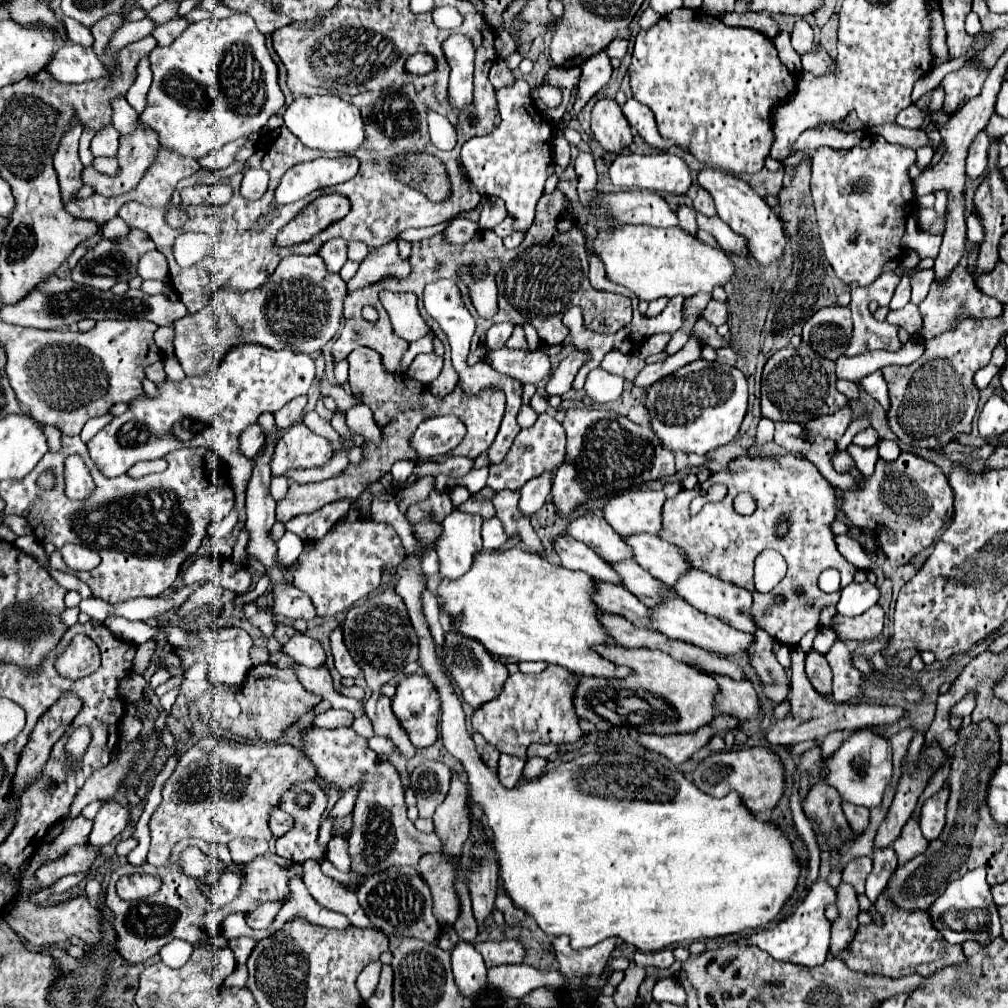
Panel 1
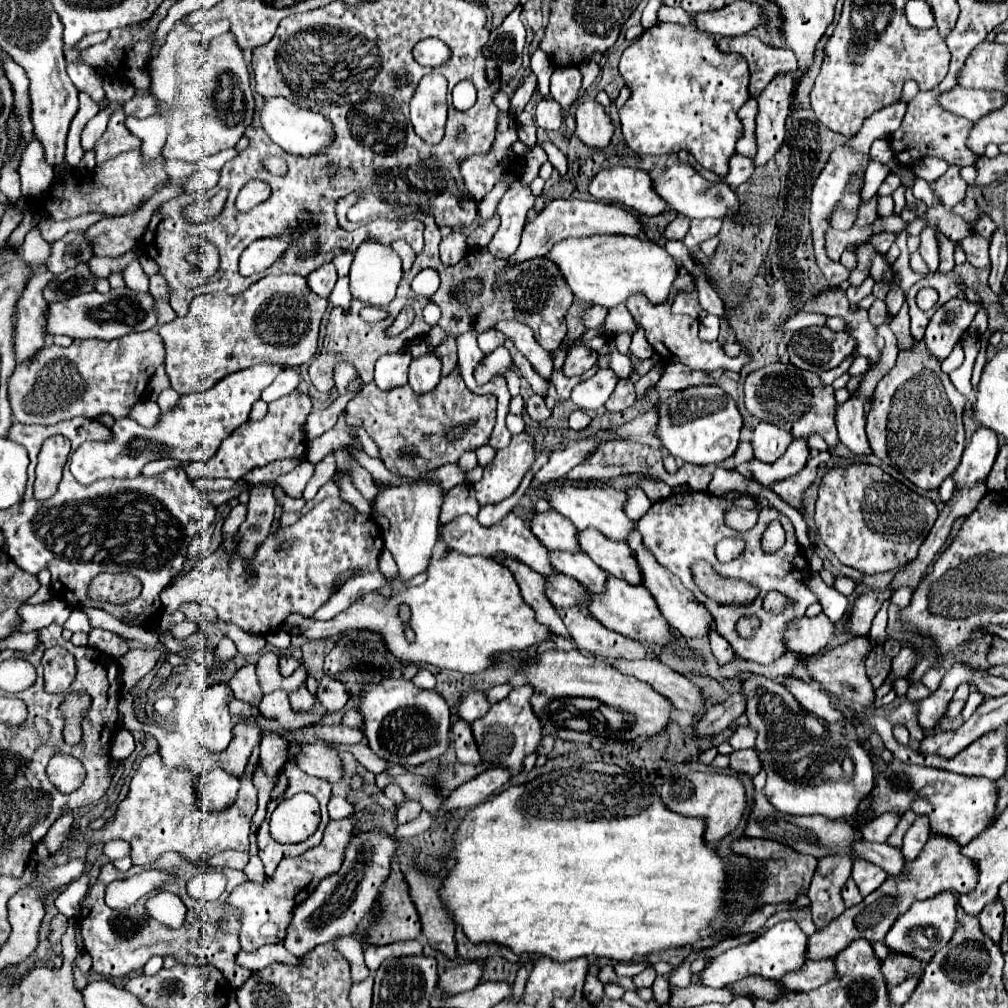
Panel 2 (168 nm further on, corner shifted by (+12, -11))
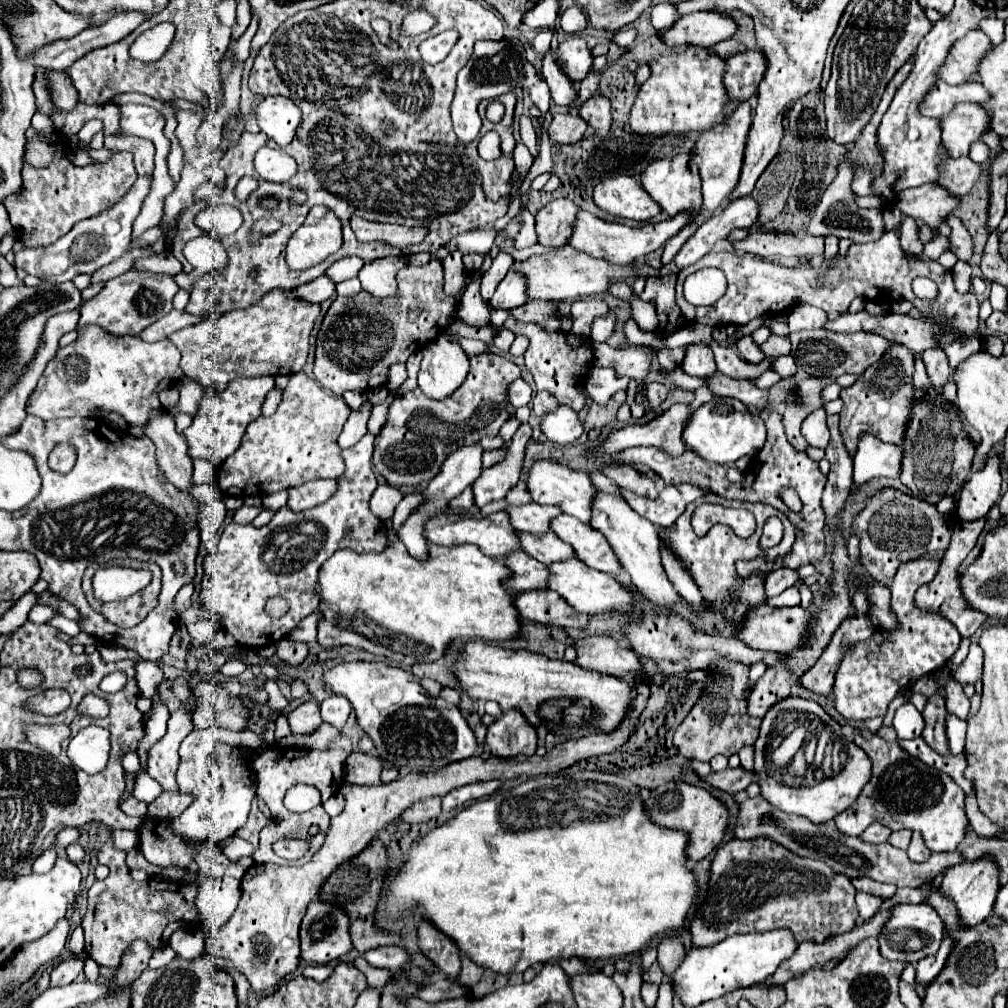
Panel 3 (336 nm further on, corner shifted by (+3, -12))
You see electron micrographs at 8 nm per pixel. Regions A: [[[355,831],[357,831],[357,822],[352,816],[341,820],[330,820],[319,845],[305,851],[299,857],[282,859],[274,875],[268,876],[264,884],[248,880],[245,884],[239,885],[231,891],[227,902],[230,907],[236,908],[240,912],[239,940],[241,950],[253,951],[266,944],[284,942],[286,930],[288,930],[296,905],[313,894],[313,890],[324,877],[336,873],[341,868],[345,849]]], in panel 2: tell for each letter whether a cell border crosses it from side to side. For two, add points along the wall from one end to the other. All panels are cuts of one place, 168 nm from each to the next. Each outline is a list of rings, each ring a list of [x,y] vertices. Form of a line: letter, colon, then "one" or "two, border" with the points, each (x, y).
A: one

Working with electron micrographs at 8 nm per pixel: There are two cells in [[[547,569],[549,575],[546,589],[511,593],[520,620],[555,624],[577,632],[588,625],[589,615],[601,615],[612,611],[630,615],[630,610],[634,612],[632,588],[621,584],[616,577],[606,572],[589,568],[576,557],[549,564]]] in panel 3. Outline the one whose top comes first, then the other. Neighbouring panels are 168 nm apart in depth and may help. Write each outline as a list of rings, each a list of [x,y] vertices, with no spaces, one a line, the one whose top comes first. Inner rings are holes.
[[[576,557],[568,560],[561,560],[547,565],[548,579],[546,589],[556,592],[570,604],[574,611],[581,612],[583,615],[601,615],[604,613],[619,611],[620,613],[630,615],[634,612],[634,594],[632,588],[621,584],[616,577],[599,572],[594,568],[589,568]]]
[[[548,589],[529,590],[511,593],[514,608],[519,619],[541,624],[555,624],[571,629],[582,630],[588,625],[589,617],[574,611],[566,600],[556,592]]]

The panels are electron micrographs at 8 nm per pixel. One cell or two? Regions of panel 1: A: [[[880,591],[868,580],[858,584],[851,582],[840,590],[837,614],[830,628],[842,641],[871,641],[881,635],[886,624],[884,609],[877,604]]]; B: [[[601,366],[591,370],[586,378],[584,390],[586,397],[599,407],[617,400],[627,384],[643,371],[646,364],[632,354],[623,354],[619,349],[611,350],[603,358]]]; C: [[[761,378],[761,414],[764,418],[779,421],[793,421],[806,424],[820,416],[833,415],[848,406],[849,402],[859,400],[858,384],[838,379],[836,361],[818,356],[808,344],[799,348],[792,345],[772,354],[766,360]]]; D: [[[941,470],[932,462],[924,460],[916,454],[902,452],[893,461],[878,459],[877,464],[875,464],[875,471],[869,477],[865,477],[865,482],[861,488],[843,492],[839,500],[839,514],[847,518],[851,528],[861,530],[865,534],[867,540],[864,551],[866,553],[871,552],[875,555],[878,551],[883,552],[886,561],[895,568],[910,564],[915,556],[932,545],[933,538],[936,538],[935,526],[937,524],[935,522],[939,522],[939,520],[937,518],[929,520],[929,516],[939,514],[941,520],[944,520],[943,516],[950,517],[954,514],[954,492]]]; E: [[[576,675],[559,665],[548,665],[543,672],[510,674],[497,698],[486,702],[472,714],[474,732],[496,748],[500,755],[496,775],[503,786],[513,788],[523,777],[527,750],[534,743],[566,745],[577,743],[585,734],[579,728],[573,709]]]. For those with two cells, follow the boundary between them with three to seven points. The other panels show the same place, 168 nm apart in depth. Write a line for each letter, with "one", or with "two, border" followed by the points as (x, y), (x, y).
A: two, border (876, 604), (854, 616), (838, 613)
B: two, border (599, 367), (606, 371), (617, 373), (625, 383)
C: two, border (838, 379), (835, 386), (849, 401)
D: one
E: two, border (499, 754), (501, 752), (508, 753), (525, 759)

